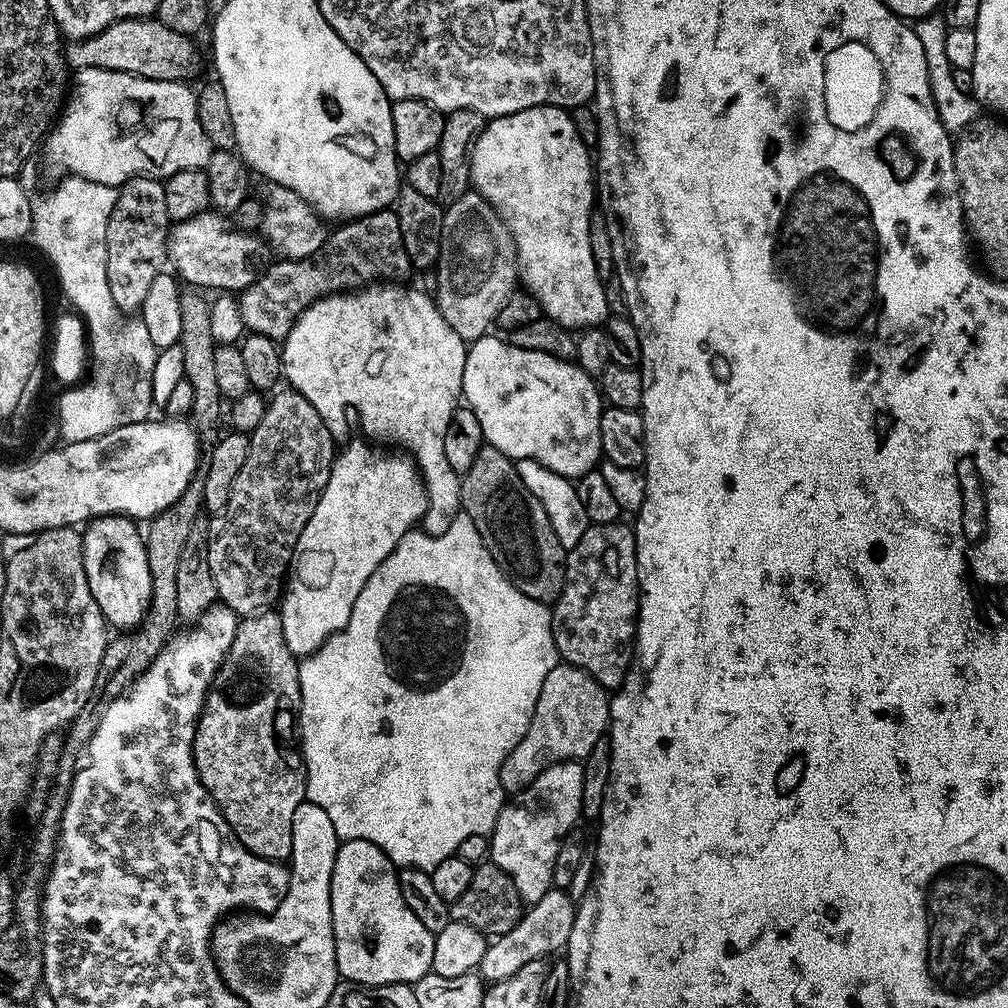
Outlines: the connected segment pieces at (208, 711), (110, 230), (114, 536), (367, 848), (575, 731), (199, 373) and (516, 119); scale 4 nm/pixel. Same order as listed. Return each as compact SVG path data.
M265 610L256 615L241 619L236 626L234 642L230 642L230 650L226 654L224 663L220 665L216 676L208 689L208 696L204 700L204 708L200 711L200 721L196 723L194 734L194 746L192 757L196 774L202 786L208 792L209 798L216 804L216 809L226 818L228 825L232 827L232 833L240 839L242 846L250 850L254 855L264 860L275 860L284 862L292 854L292 823L294 818L301 811L300 803L303 805L306 800L304 791L304 762L302 753L298 747L298 713L300 711L300 665L297 657L286 646L286 638L282 634L282 622L275 611Z
M135 176L117 191L114 210L107 226L107 280L116 308L134 314L143 307L150 287L168 262L168 235L172 221L167 213L163 181L150 176Z
M98 516L82 532L82 558L90 594L94 594L94 602L98 602L105 621L116 630L135 630L150 606L148 545L141 529L139 532L136 528L139 528L137 521L126 516Z
M365 840L343 841L334 858L334 874L330 882L332 929L336 939L336 971L345 981L361 986L378 984L411 984L432 972L436 937L406 906L402 898L398 869L386 853Z
M563 662L554 666L542 682L542 694L538 694L538 706L534 706L534 718L530 718L530 730L510 750L500 767L500 785L505 793L522 791L542 770L563 760L583 761L596 748L600 739L605 739L610 728L608 718L609 693L586 670Z
M184 290L180 293L182 302L182 334L180 346L185 366L184 379L194 386L194 406L190 423L196 429L201 441L212 442L217 439L222 424L222 397L218 390L218 382L214 379L214 354L218 347L214 334L210 334L210 310L212 309L209 297L196 290Z
M543 104L542 106L530 106L530 110L518 110L518 114L506 114L505 116L493 116L485 123L482 134L472 151L471 162L472 182L471 187L480 193L480 196L489 200L495 210L503 217L512 237L516 242L517 259L520 261L519 275L522 277L522 284L527 291L531 292L534 298L538 298L540 311L545 317L558 322L564 328L583 330L603 325L610 315L608 309L608 292L605 281L601 280L598 274L598 266L594 260L594 250L590 240L590 222L594 215L594 201L598 196L598 188L594 183L594 156L590 148L583 144L579 137L578 130L572 121L571 111Z

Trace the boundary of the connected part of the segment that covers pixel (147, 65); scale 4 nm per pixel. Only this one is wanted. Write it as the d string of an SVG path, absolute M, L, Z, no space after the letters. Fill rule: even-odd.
M155 18L116 20L97 36L71 41L63 49L63 54L67 67L72 70L105 68L147 80L188 82L200 64L200 56L192 43L193 37L178 34L170 30L170 26L162 26L162 22Z

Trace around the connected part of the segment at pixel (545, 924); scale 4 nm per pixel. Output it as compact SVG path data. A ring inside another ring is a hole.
M551 888L538 902L534 902L521 916L520 920L505 936L497 936L489 943L486 954L478 969L485 981L495 982L510 978L526 966L526 962L534 962L551 957L551 952L567 949L570 930L574 930L577 901L573 900L563 888Z

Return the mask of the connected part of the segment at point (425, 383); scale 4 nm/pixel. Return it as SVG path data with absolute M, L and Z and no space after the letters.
M377 282L375 284L369 284L359 290L338 292L334 296L323 296L321 300L314 301L311 306L296 319L294 326L290 330L290 334L282 342L282 376L292 388L299 391L303 398L306 398L306 400L314 406L314 409L318 410L318 414L322 416L327 430L330 430L330 434L336 442L344 442L349 439L348 411L353 408L353 410L356 411L357 418L360 419L360 428L365 432L363 435L367 437L369 441L379 442L384 446L395 446L415 460L417 468L420 469L420 477L424 479L424 484L428 487L428 509L422 521L422 528L428 535L437 536L446 531L457 512L461 511L460 481L462 476L461 473L456 472L450 467L450 461L446 458L445 448L446 430L450 427L450 418L462 404L462 393L464 391L464 387L462 386L462 370L466 366L468 349L466 347L466 341L458 334L454 334L450 322L446 322L446 318L442 318L442 314L436 308L435 299L433 299L429 293L427 296L426 293L419 292L416 288L404 287L408 286L400 282Z

